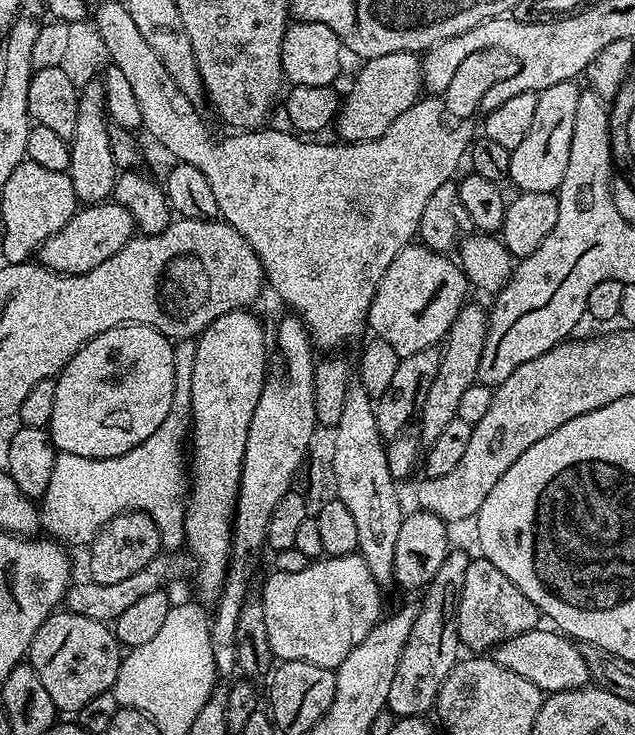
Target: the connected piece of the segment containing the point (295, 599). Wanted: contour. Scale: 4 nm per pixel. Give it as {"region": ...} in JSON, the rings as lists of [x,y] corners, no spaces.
{"region":[[[359,554],[321,558],[308,563],[306,570],[273,571],[271,575],[258,598],[266,614],[270,650],[277,661],[305,660],[334,670],[382,618],[382,586]]]}

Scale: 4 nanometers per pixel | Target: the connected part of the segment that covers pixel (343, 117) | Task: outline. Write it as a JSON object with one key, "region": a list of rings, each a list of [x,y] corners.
{"region":[[[417,53],[382,54],[382,58],[363,61],[359,66],[360,73],[357,74],[348,96],[346,92],[343,97],[339,115],[334,121],[334,129],[340,135],[337,137],[350,144],[382,138],[382,134],[386,134],[386,130],[394,126],[394,121],[421,99],[424,88],[424,70],[421,57]]]}

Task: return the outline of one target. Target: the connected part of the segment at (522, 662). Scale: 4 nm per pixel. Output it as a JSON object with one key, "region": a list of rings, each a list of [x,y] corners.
{"region":[[[544,627],[531,628],[526,630],[526,634],[518,634],[504,644],[497,644],[494,649],[494,659],[498,662],[498,666],[514,670],[514,674],[526,678],[526,682],[534,682],[534,686],[538,686],[545,694],[585,687],[590,677],[586,660],[580,653],[579,647],[563,632]]]}

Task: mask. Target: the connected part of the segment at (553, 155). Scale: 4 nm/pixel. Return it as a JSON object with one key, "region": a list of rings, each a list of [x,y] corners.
{"region":[[[576,80],[546,86],[538,94],[538,107],[526,138],[511,149],[507,179],[517,184],[520,192],[556,192],[566,178],[566,162],[570,162],[570,142],[574,138],[574,117],[578,115],[578,98],[582,88]]]}

